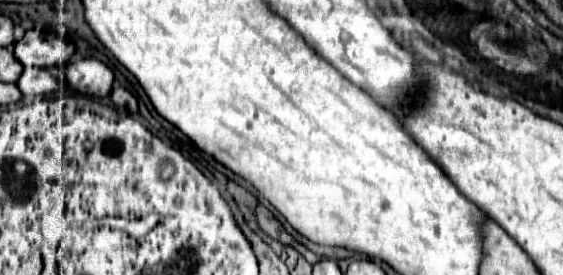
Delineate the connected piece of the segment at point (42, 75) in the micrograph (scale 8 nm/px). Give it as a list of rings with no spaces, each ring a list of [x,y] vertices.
[[[24,68],[16,86],[20,88],[22,96],[26,100],[34,100],[34,96],[46,96],[52,92],[58,92],[64,88],[62,78],[58,78],[58,70],[56,68]]]

